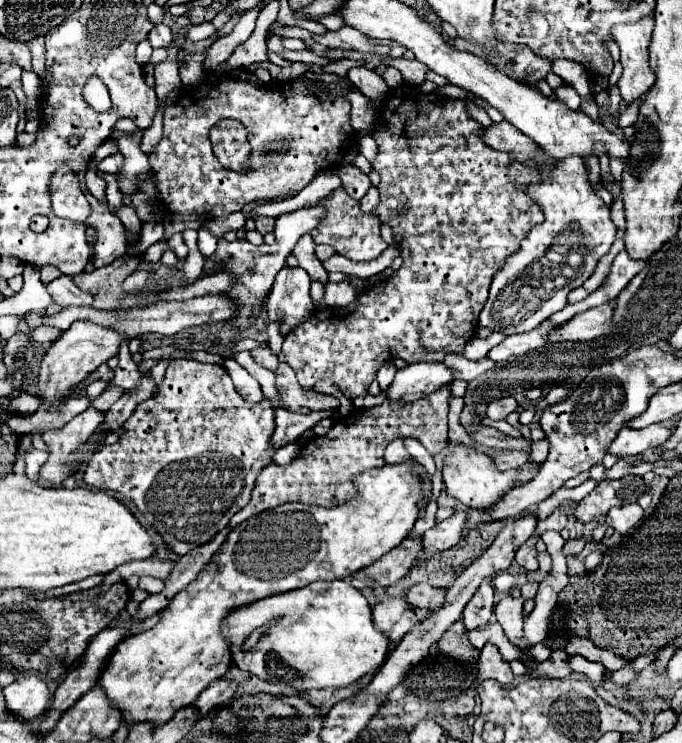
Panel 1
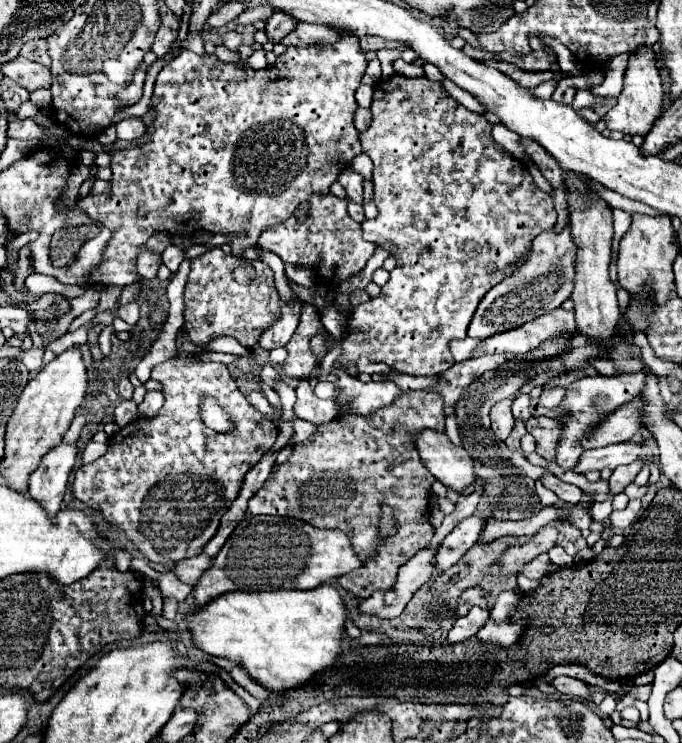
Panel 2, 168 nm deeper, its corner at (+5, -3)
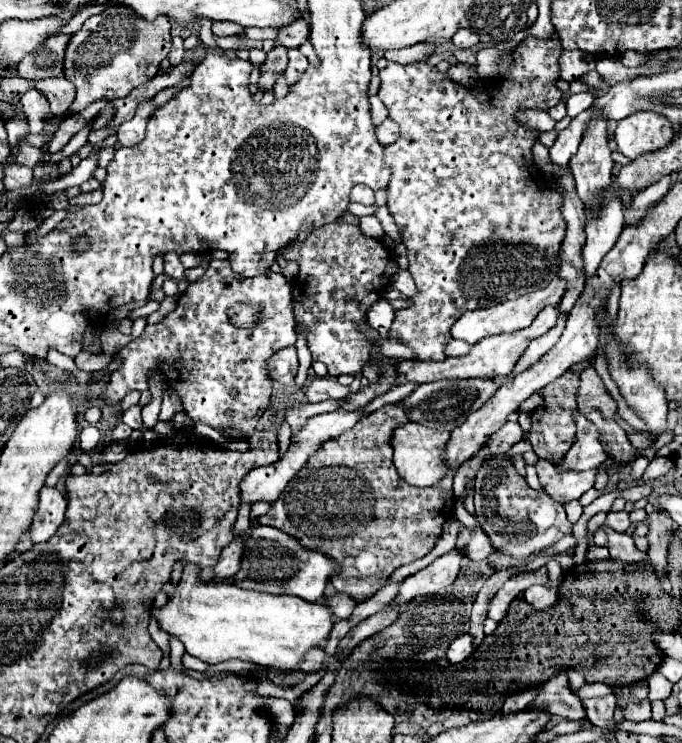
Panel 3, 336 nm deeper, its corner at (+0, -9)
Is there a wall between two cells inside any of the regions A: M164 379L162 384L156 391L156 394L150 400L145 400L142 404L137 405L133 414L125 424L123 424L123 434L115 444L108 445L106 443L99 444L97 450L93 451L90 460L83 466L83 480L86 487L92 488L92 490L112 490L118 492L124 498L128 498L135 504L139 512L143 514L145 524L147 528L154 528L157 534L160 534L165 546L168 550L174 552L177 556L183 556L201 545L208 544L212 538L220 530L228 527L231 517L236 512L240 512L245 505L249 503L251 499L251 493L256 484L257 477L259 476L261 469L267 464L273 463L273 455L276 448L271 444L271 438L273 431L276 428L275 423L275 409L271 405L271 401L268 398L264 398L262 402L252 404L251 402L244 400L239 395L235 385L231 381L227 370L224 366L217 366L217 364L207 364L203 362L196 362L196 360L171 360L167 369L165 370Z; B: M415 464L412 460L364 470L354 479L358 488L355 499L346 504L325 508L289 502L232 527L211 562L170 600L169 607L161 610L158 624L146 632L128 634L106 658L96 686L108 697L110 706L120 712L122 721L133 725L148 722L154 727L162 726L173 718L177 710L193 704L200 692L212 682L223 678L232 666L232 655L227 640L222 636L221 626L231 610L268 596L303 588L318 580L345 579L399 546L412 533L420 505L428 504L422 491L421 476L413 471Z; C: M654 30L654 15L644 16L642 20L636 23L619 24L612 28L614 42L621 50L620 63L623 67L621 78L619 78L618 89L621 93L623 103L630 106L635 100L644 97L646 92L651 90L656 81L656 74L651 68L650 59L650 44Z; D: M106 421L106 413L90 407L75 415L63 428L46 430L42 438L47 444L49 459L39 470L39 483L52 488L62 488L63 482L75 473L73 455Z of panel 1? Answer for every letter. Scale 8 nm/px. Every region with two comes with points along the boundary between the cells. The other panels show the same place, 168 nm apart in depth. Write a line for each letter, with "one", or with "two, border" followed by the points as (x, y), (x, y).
A: one
B: one
C: one
D: one

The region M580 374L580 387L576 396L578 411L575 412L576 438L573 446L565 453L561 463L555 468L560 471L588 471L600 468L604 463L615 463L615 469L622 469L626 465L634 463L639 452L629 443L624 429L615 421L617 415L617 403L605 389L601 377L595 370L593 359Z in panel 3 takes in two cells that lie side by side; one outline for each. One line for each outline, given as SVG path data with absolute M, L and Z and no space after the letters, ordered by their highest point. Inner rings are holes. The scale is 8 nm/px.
M593 359L588 361L589 365L583 369L580 374L580 387L576 396L578 410L581 414L596 425L597 432L600 433L600 441L604 442L604 446L608 452L609 463L615 463L615 469L622 469L626 465L634 463L639 452L638 449L629 443L629 439L625 434L624 429L615 421L617 415L617 403L605 389L605 385L601 377L595 370Z
M579 410L575 412L574 418L575 442L555 468L559 468L560 471L588 471L599 469L601 464L609 463L607 449L604 442L600 441L600 433L597 432L596 425L589 422Z

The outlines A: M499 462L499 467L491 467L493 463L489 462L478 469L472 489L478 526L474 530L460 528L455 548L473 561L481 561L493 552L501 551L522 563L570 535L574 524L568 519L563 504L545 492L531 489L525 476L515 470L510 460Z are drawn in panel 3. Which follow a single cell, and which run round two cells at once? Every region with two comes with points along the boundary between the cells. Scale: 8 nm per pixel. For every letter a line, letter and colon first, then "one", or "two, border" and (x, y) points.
A: two, border (479, 525), (488, 538), (496, 551)

